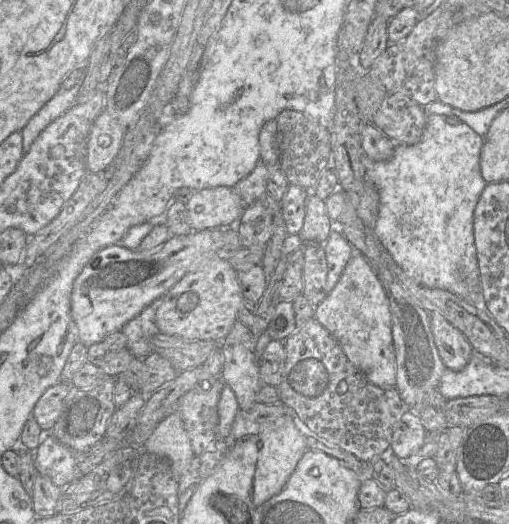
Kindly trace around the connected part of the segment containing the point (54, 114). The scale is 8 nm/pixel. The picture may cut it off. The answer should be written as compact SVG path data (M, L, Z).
M80 84L70 89L59 88L57 92L30 118L21 130L23 155L38 135L54 120L77 102Z

